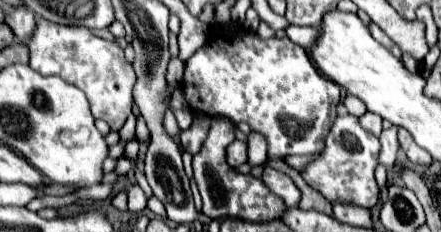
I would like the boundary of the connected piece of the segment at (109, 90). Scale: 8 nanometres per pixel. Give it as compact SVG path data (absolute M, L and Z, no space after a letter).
M39 18L33 38L27 40L31 52L31 68L43 76L59 76L65 82L81 88L89 100L91 114L105 120L111 130L119 130L133 110L131 88L135 84L133 66L125 60L123 48L111 40L103 40L79 26L59 26Z

